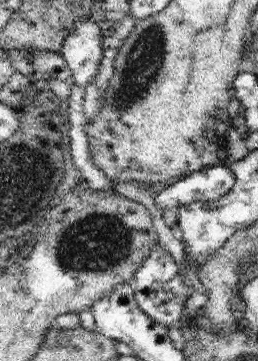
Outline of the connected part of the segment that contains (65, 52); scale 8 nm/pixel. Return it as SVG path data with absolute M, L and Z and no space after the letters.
M91 16L75 20L75 30L63 40L61 54L74 84L87 88L99 70L99 60L103 58L100 26Z

